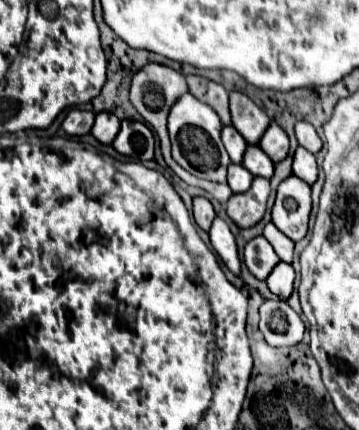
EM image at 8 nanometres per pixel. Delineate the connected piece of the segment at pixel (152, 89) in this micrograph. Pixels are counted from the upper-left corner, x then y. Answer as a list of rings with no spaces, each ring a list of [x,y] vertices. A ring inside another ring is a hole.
[[[147,63],[139,73],[135,73],[133,77],[133,83],[131,83],[131,103],[133,107],[139,111],[139,115],[143,117],[143,121],[157,133],[159,137],[159,143],[161,143],[161,153],[163,153],[163,159],[167,163],[167,167],[179,177],[183,179],[187,185],[193,185],[193,187],[199,187],[199,189],[205,189],[211,197],[215,197],[219,203],[227,203],[227,199],[233,195],[233,191],[229,189],[229,185],[221,185],[221,183],[213,183],[213,181],[205,181],[205,179],[199,179],[191,173],[187,173],[185,169],[181,169],[173,157],[171,157],[171,145],[169,145],[169,135],[167,135],[167,115],[169,115],[169,109],[171,105],[187,93],[187,83],[185,83],[185,75],[167,67],[167,65],[157,65],[157,63]]]

